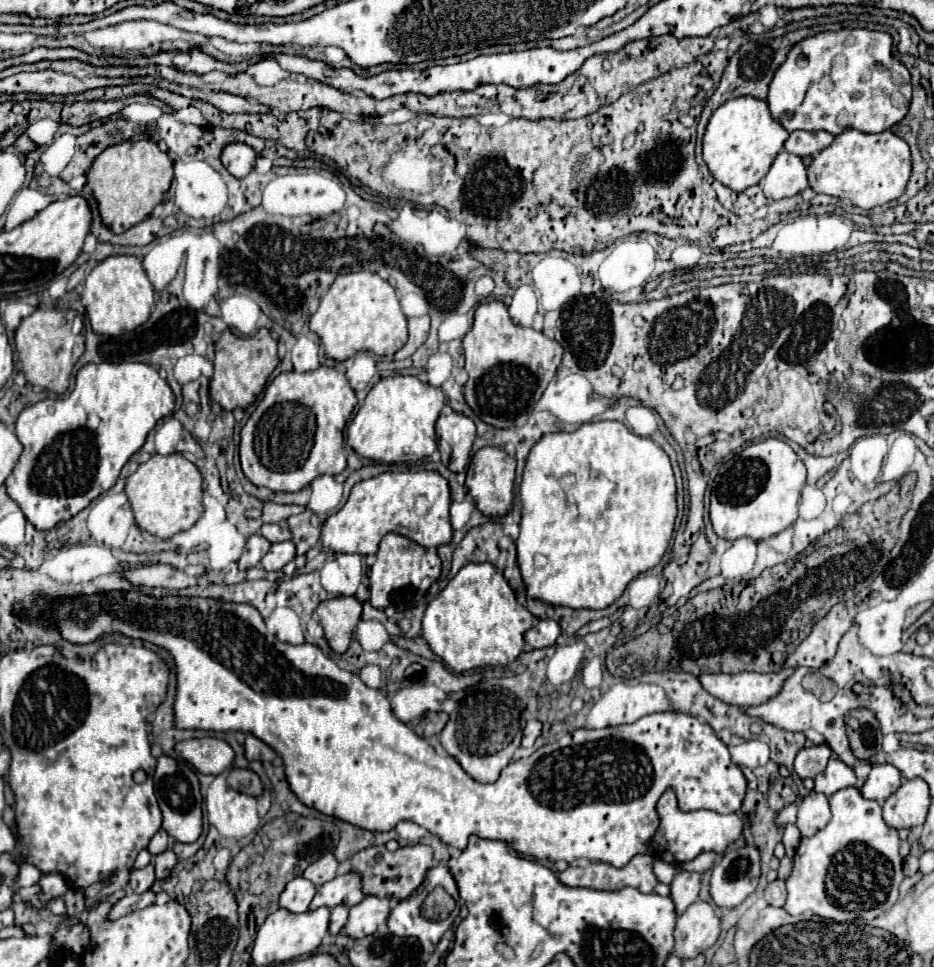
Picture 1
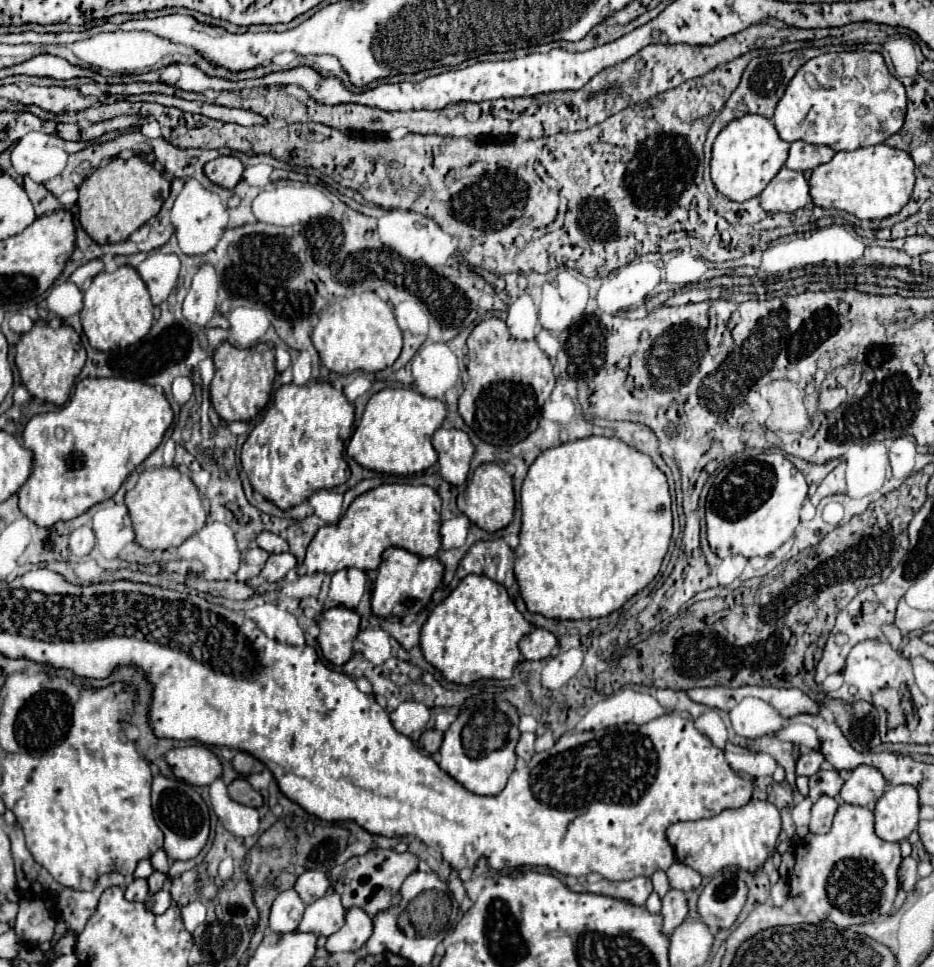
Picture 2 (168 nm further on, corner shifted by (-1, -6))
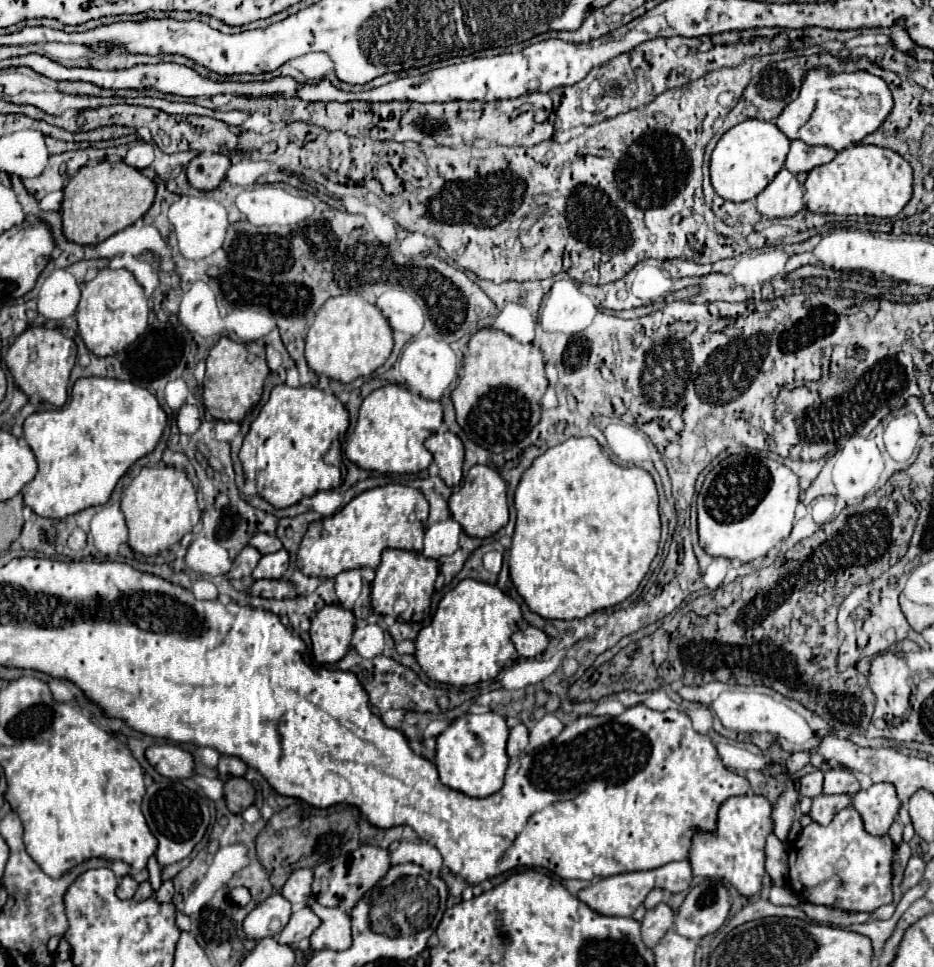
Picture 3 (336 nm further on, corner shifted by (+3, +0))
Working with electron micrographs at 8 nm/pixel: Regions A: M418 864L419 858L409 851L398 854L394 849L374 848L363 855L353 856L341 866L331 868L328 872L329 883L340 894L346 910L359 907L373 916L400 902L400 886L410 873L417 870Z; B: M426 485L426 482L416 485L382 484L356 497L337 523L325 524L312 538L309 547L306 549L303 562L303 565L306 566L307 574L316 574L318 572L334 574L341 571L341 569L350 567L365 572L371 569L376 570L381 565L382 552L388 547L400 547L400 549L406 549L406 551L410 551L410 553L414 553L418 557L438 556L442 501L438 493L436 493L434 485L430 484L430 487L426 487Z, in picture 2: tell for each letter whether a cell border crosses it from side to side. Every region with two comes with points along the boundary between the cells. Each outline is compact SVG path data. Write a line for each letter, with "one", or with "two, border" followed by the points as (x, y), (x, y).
A: one
B: one

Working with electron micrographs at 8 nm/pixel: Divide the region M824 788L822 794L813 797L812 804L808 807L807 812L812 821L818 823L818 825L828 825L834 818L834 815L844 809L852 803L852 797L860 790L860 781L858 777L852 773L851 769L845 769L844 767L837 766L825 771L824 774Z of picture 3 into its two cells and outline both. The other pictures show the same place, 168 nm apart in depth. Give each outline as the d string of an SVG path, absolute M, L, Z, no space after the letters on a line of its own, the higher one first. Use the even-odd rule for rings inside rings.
M837 766L825 771L822 794L846 794L855 796L860 790L860 781L851 769Z
M821 794L813 797L812 804L807 812L812 821L818 825L828 825L834 818L834 815L852 803L852 797L846 794Z

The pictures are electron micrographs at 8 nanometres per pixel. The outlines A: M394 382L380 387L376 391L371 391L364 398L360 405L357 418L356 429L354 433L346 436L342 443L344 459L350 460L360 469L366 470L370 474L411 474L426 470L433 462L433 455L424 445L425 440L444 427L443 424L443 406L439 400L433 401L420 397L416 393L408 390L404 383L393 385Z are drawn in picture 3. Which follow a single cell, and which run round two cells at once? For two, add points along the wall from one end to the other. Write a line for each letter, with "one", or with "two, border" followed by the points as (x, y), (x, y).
A: one

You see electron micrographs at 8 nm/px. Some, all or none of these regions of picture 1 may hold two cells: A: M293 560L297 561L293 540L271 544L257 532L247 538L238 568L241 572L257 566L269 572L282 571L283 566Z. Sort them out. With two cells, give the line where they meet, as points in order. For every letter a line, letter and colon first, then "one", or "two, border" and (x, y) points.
A: two, border (272, 544), (260, 559), (260, 565)

